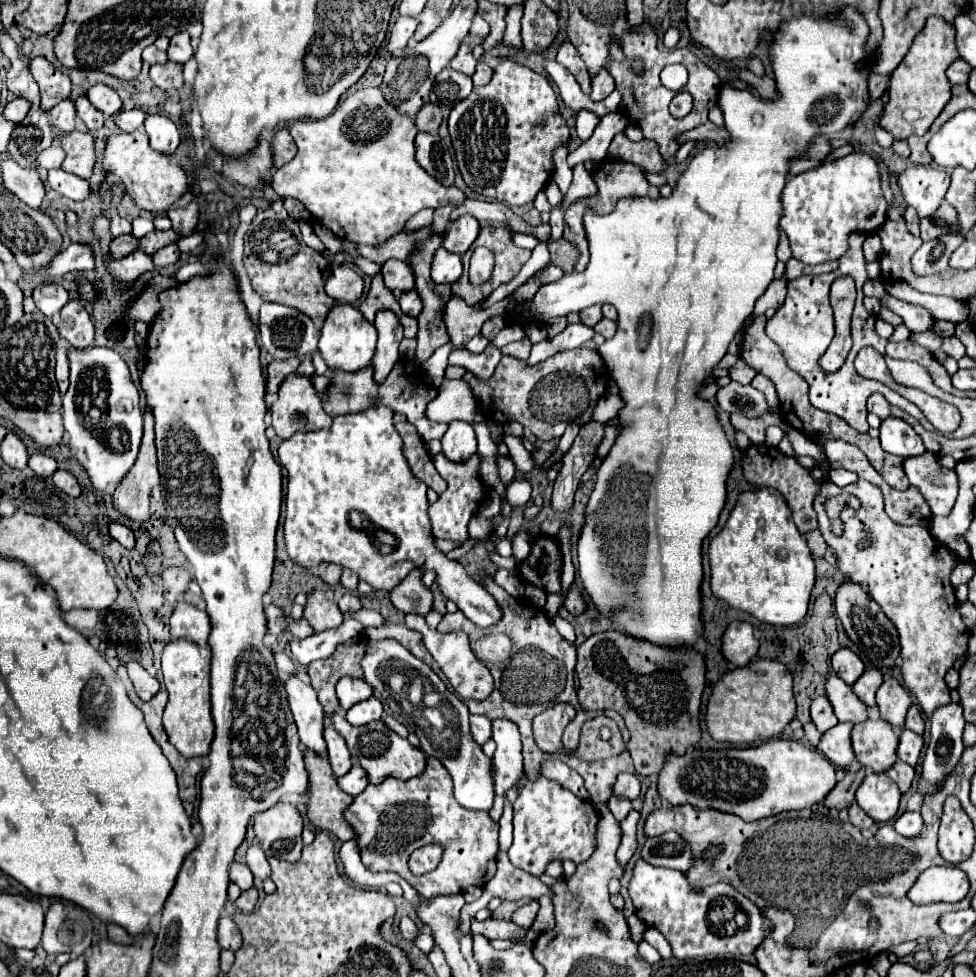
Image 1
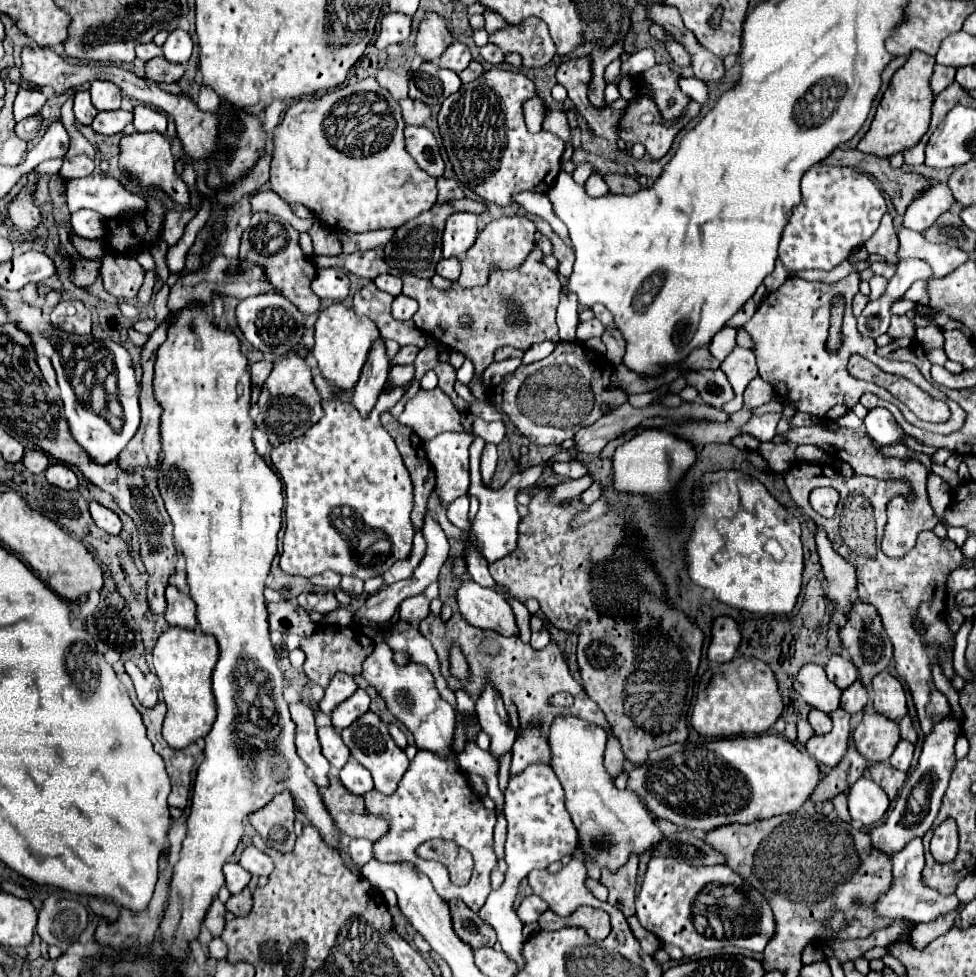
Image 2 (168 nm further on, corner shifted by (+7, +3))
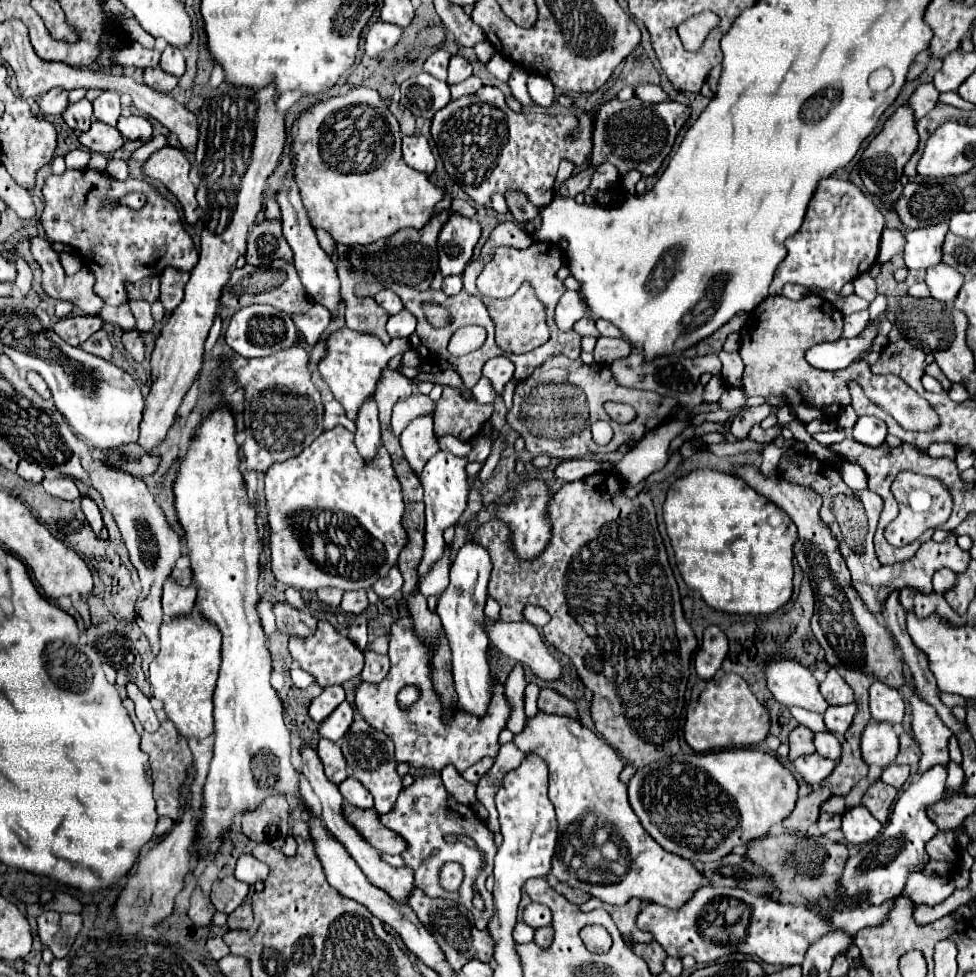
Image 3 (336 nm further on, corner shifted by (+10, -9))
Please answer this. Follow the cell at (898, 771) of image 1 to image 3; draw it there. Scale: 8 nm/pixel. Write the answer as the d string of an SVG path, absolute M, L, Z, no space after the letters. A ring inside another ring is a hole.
M875 781L875 783L865 791L861 805L865 805L877 821L885 823L887 817L889 817L889 809L891 809L891 805L893 805L895 795L897 795L897 791L895 791L893 787L885 785L883 781Z

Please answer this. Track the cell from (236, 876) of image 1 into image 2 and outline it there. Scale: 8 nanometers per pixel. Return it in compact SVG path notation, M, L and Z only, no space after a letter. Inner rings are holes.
M226 863L224 875L226 875L226 889L230 893L240 893L250 883L250 873L242 869L238 863Z

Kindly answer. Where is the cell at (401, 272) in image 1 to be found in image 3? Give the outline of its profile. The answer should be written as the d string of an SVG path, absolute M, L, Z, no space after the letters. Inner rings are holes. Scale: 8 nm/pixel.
M383 289L383 291L379 291L379 293L375 295L375 301L377 301L389 315L395 315L395 313L399 313L399 311L403 309L401 299L399 299L391 289Z

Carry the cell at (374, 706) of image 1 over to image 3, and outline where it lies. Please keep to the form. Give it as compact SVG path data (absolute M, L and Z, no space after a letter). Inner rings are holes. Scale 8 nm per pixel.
M343 701L343 703L321 723L319 735L325 737L325 739L329 739L329 741L339 741L339 739L347 733L347 729L349 729L351 723L353 723L353 707L351 707L351 703Z

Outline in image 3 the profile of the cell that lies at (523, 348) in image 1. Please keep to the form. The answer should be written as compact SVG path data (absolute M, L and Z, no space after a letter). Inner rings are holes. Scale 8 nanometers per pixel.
M493 357L483 367L483 375L491 381L493 389L497 391L497 395L503 393L503 387L511 381L513 371L515 371L515 367L507 357Z

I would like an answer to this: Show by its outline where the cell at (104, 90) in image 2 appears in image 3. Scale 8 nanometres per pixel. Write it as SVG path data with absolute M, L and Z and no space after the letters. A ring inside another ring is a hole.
M103 91L95 101L95 119L107 125L117 125L117 119L121 115L121 103L119 103L119 93L115 91Z

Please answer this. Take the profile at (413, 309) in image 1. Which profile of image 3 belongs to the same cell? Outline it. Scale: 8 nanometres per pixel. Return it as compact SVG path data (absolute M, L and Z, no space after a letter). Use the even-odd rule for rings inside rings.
M403 309L401 313L389 317L389 321L387 321L387 333L389 333L391 339L393 337L409 337L415 331L415 323L417 323L415 317L407 309Z

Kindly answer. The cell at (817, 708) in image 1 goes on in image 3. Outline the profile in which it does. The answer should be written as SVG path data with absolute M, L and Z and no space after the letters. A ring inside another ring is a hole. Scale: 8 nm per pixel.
M817 733L815 735L815 747L817 747L817 753L827 757L827 759L837 761L841 757L841 743L831 733Z

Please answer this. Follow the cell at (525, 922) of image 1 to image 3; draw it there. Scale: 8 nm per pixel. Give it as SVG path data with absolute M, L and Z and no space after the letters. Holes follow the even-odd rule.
M529 903L523 911L523 921L527 925L531 925L533 929L545 927L545 925L551 923L551 909L541 905L541 903Z

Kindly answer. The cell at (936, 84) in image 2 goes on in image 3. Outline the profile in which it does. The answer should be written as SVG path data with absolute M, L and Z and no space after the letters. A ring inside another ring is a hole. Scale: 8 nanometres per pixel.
M923 83L915 89L915 93L911 95L909 99L909 105L911 105L911 111L913 111L913 117L915 119L921 119L939 99L939 93L937 89L931 85L931 83Z

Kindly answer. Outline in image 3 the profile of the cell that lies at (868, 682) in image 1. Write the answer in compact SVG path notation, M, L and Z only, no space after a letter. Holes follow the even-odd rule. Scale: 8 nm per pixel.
M855 703L851 705L841 705L841 707L827 707L825 711L825 727L829 733L833 733L835 737L841 737L855 715Z

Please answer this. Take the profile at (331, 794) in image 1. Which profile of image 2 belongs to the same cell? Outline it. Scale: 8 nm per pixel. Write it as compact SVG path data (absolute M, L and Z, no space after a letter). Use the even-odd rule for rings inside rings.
M328 775L330 785L322 793L322 801L328 813L334 817L334 825L346 837L364 837L376 841L386 831L386 821L380 817L368 817L364 813L364 799L348 793L336 775Z

